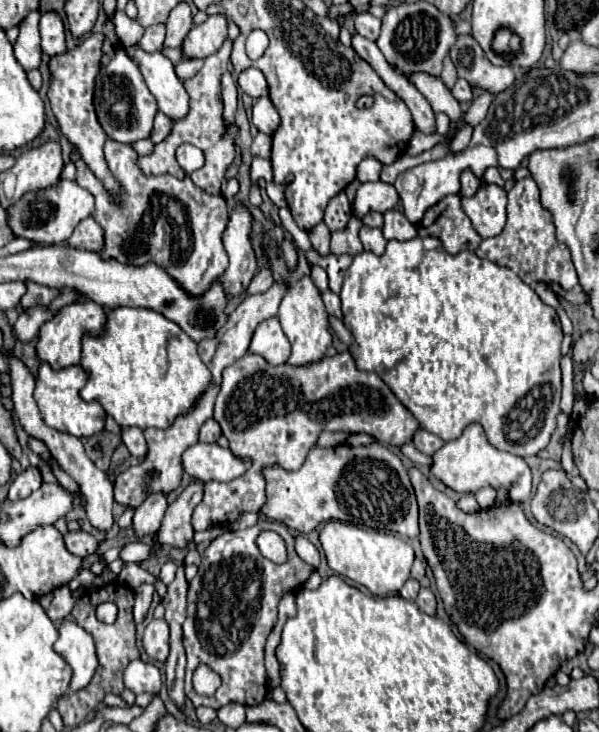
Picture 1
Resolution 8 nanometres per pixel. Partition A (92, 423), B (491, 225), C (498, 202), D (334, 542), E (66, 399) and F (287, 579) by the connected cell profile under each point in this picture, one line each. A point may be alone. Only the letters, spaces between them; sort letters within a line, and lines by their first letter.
A E
B C
D
F

